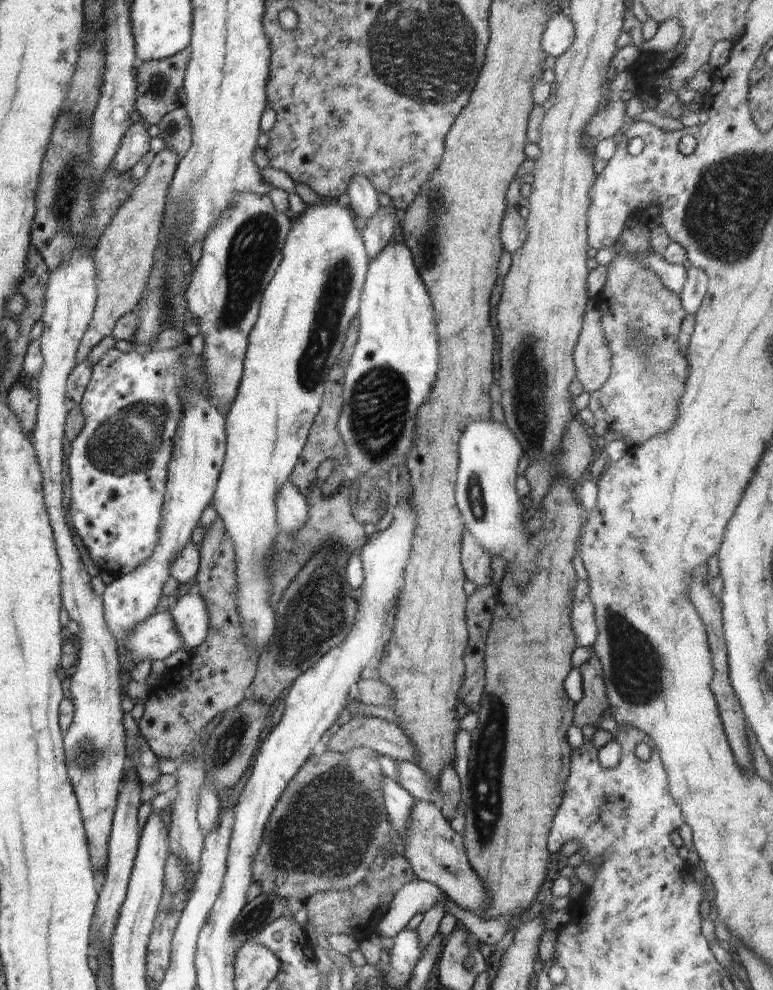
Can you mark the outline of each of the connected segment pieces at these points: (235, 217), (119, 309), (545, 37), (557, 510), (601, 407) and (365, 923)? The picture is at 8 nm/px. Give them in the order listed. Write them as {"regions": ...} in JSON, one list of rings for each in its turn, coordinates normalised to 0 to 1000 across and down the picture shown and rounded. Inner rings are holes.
{"regions":[[[[316,194],[303,200],[303,204],[287,214],[287,218],[282,218],[279,226],[261,242],[261,258],[246,279],[241,303],[243,313],[257,326],[259,337],[264,342],[260,359],[264,378],[269,384],[269,394],[272,394],[270,405],[290,420],[294,419],[308,398],[322,337],[331,327],[342,294],[365,263],[365,251],[375,230],[378,223],[367,214],[354,210],[348,197]]],[[[212,149],[199,157],[189,176],[180,182],[177,192],[155,208],[136,236],[123,246],[122,263],[125,266],[125,307],[119,325],[101,349],[98,366],[109,367],[122,349],[145,338],[150,324],[179,307],[191,289],[199,256],[208,239],[217,191],[223,184],[230,156]]],[[[731,11],[719,13],[706,23],[706,30],[701,34],[701,51],[708,57],[727,57],[740,46],[744,28],[740,20]]],[[[722,481],[701,503],[701,533],[687,541],[688,549],[696,554],[691,580],[686,582],[683,590],[670,592],[661,578],[653,578],[629,642],[629,695],[617,719],[618,731],[609,738],[604,781],[607,803],[600,818],[602,835],[596,841],[608,875],[624,887],[624,893],[629,893],[626,897],[634,903],[634,915],[626,923],[629,931],[655,923],[662,923],[660,931],[674,929],[693,918],[693,907],[704,893],[712,869],[708,846],[717,823],[728,808],[737,778],[740,756],[732,739],[741,730],[744,710],[732,701],[730,688],[740,677],[740,660],[748,653],[737,622],[740,594],[746,585],[740,564],[745,560],[748,541],[758,527],[758,517],[740,489],[730,483],[732,481]]],[[[828,218],[810,226],[810,231],[797,244],[799,257],[784,269],[784,287],[767,301],[774,315],[779,317],[776,320],[779,333],[790,356],[790,376],[784,388],[776,394],[763,397],[759,411],[771,422],[770,431],[765,436],[777,445],[789,435],[803,437],[802,444],[806,444],[814,453],[831,451],[833,444],[838,444],[846,438],[862,436],[872,428],[872,422],[877,418],[877,406],[890,382],[890,364],[877,347],[880,328],[889,317],[882,311],[878,297],[862,291],[856,283],[849,279],[849,275],[833,269],[831,261],[828,265],[823,265],[820,261],[820,255],[841,256],[841,239],[842,232],[832,225]],[[815,329],[816,333],[823,335],[818,345],[814,341]],[[836,341],[843,343],[843,349],[836,349]]],[[[501,863],[497,873],[476,879],[471,889],[453,897],[453,899],[433,900],[422,898],[422,901],[409,901],[393,912],[397,921],[397,931],[410,943],[446,943],[464,954],[475,952],[481,943],[484,933],[492,929],[492,925],[505,917],[507,907],[517,897],[541,888],[533,883],[534,878],[527,867],[520,864]]]]}

